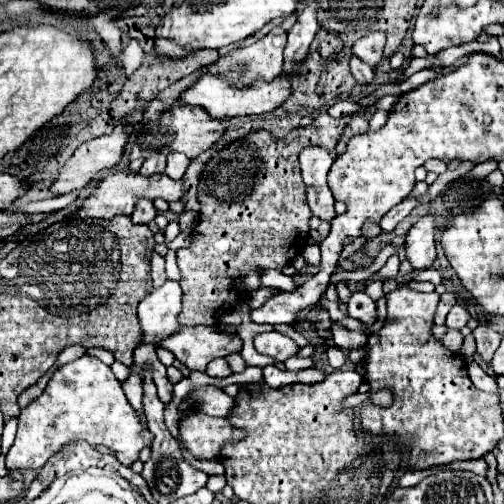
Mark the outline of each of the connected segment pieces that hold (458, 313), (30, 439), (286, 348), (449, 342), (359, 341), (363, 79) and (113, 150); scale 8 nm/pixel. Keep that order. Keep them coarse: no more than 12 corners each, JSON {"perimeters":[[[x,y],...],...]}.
{"perimeters":[[[454,305],[446,327],[462,329],[470,319],[462,305]],[[62,365],[18,417],[8,469],[42,469],[64,445],[130,467],[152,433],[112,369]],[[278,331],[256,335],[258,353],[280,363],[294,357],[300,347]],[[448,330],[440,339],[448,351],[458,353],[464,338],[458,330]],[[334,327],[338,349],[360,349],[368,337],[360,331]],[[350,59],[354,79],[360,85],[372,83],[374,69],[360,61]],[[130,125],[82,143],[60,169],[52,193],[98,179],[122,159]]]}

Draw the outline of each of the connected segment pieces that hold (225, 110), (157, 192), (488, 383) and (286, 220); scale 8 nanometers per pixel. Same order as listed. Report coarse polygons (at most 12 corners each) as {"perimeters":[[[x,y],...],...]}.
{"perimeters":[[[202,75],[182,93],[182,105],[200,105],[214,119],[262,115],[292,93],[296,75],[252,87],[230,87]],[[116,173],[84,201],[84,219],[132,215],[140,199],[182,201],[184,181]],[[474,361],[467,365],[476,388],[497,392],[496,378],[488,375]],[[348,119],[250,133],[204,169],[178,249],[180,325],[214,325],[250,271],[302,253],[298,155]]]}

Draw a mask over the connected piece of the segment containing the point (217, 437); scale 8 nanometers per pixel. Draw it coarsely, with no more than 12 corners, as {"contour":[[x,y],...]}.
{"contour":[[200,409],[180,421],[180,439],[196,459],[216,459],[246,432]]}

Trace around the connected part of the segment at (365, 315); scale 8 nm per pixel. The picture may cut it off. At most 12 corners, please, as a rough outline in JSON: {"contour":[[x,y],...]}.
{"contour":[[354,293],[348,315],[366,325],[378,319],[376,303],[366,293]]}

